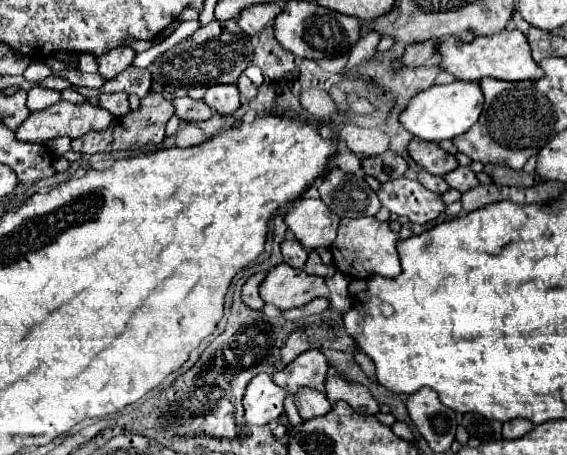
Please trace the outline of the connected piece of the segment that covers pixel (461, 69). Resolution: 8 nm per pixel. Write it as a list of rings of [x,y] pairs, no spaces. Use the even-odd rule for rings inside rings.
[[[514,26],[492,36],[478,36],[472,42],[462,42],[460,38],[450,36],[440,42],[438,50],[442,54],[440,66],[446,72],[454,74],[458,80],[480,80],[484,76],[492,76],[498,80],[538,80],[544,76],[542,68],[532,58],[526,34],[522,34]]]

